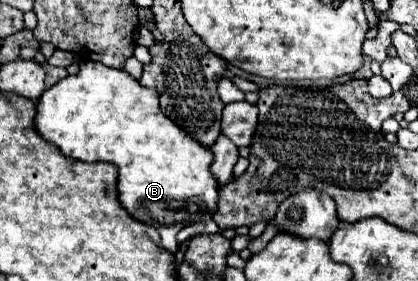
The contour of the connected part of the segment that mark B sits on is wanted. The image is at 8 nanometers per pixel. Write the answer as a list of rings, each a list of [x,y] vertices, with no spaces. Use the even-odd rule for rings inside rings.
[[[97,61],[81,63],[77,75],[67,75],[57,81],[53,87],[45,89],[37,99],[35,129],[37,133],[57,145],[63,155],[81,161],[107,161],[119,169],[117,191],[119,203],[123,209],[141,223],[155,227],[163,239],[163,247],[171,251],[177,247],[177,241],[171,243],[171,237],[189,223],[209,219],[217,209],[217,181],[209,171],[211,151],[203,149],[195,139],[189,139],[165,113],[159,109],[157,93],[145,89],[129,73],[121,69],[111,69]]]

